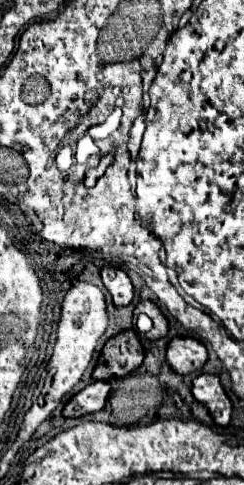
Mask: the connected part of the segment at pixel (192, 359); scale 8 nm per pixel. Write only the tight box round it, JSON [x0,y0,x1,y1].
[167,337,207,375]

